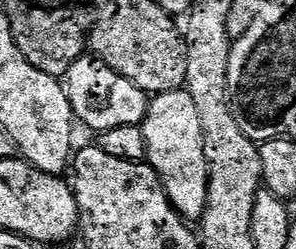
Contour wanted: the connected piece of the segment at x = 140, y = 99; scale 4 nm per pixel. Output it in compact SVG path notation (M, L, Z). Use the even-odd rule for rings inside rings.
M83 55L63 75L65 94L73 108L73 116L94 134L111 131L115 127L140 125L145 120L150 98L142 89L135 88L123 75L111 71L92 56Z

